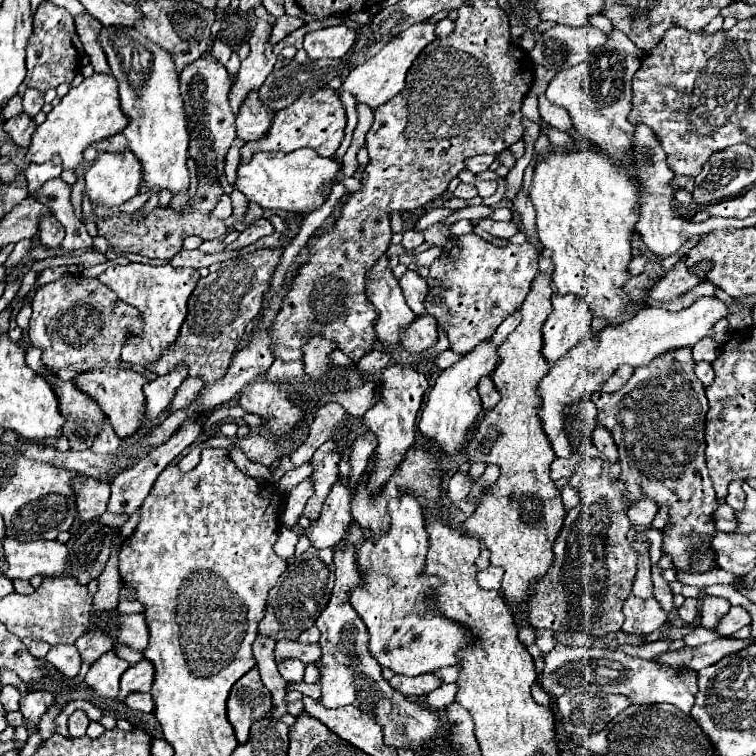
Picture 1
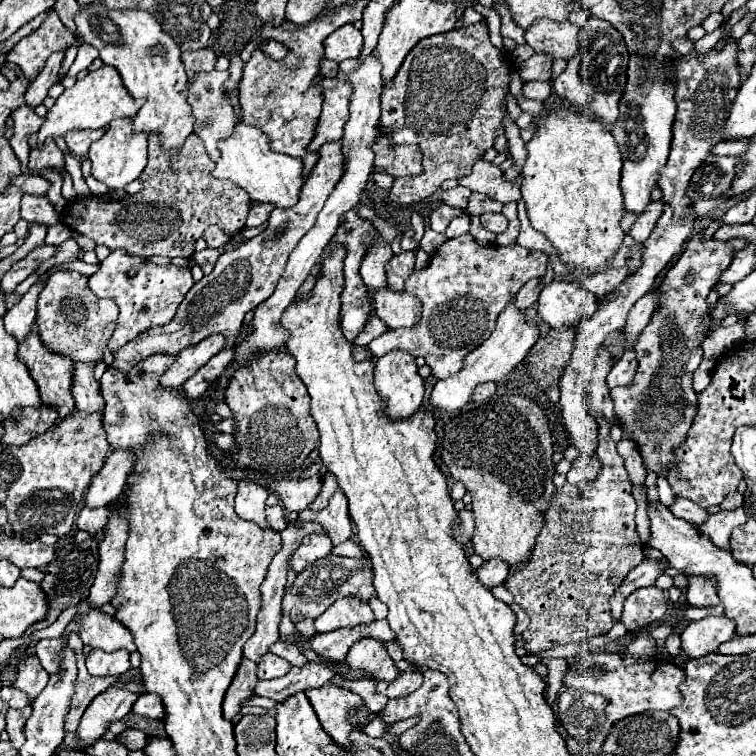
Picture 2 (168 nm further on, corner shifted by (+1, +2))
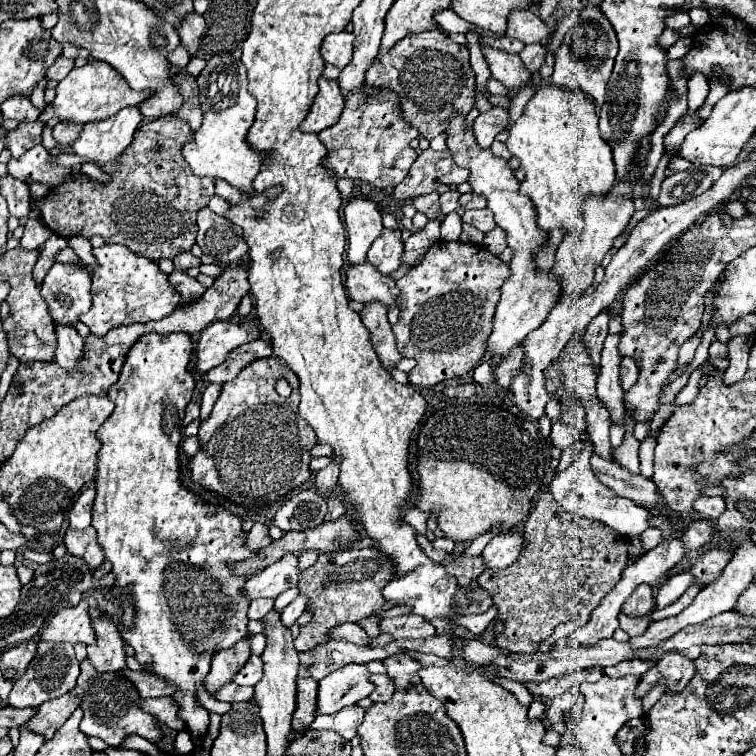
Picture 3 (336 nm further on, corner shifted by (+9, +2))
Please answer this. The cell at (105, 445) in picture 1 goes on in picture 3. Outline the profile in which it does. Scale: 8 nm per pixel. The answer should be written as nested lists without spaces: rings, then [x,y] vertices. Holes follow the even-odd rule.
[[[60,325],[60,329],[56,329],[56,337],[58,337],[56,363],[64,371],[74,371],[84,355],[84,339],[76,333],[74,327],[68,325]]]

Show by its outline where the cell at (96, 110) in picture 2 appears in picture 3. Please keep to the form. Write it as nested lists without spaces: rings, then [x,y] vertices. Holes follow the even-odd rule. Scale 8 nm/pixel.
[[[88,61],[84,67],[74,67],[64,81],[58,83],[56,87],[56,99],[46,105],[46,109],[40,113],[40,121],[48,123],[50,119],[58,119],[62,123],[70,125],[86,125],[90,121],[102,121],[112,117],[124,107],[134,107],[140,105],[148,97],[148,91],[134,91],[128,87],[124,77],[116,73],[108,63],[104,61]]]

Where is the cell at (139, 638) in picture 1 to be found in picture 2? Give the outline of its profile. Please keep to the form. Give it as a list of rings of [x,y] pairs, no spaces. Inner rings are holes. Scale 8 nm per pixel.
[[[90,609],[82,615],[76,615],[64,629],[64,635],[70,633],[78,633],[84,645],[98,647],[102,651],[136,651],[130,631],[120,621],[98,609]]]

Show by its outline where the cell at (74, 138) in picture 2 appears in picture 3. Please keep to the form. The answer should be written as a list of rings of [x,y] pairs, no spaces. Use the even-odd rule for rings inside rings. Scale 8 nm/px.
[[[58,123],[52,129],[52,135],[54,135],[54,139],[60,145],[72,145],[80,137],[80,131],[82,131],[82,125],[64,125],[64,123]]]

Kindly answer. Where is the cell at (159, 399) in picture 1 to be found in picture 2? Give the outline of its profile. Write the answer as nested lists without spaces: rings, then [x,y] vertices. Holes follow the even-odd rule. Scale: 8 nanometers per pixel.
[[[212,335],[212,337],[206,337],[200,343],[184,349],[182,353],[178,353],[176,363],[164,373],[164,377],[160,379],[160,383],[164,387],[172,387],[172,389],[182,387],[184,381],[188,381],[200,367],[204,367],[224,347],[226,347],[224,337]]]

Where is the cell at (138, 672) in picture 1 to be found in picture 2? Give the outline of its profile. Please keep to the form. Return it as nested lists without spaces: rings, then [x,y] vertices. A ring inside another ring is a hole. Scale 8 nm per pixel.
[[[130,669],[128,673],[122,675],[122,681],[114,687],[110,687],[108,691],[100,693],[84,711],[82,721],[76,729],[76,741],[74,743],[62,743],[60,749],[68,749],[68,751],[86,751],[90,745],[94,745],[98,739],[104,737],[104,733],[108,731],[108,725],[112,721],[120,721],[122,717],[126,717],[134,705],[134,701],[138,699],[136,693],[130,693],[126,689],[126,683],[134,679],[140,679],[140,671],[138,669]]]

